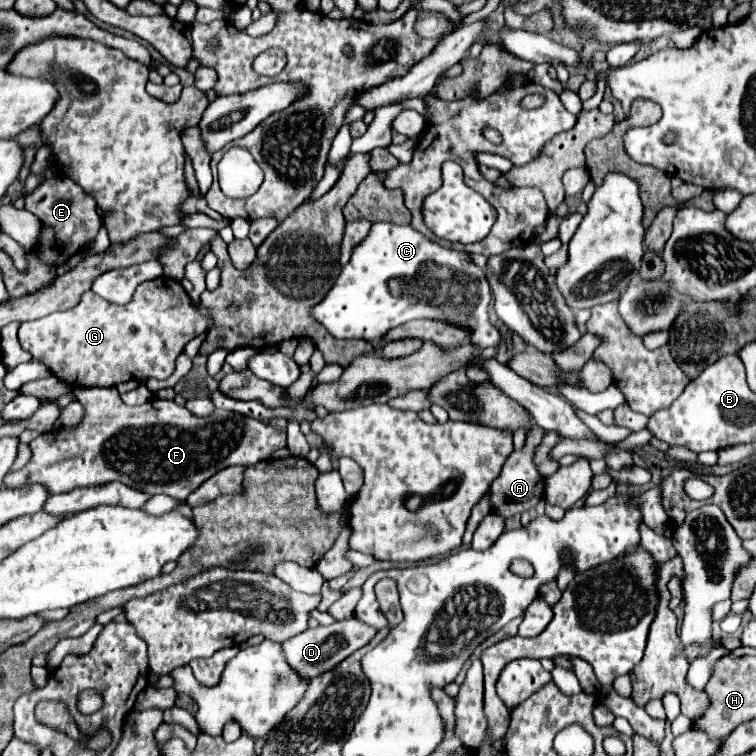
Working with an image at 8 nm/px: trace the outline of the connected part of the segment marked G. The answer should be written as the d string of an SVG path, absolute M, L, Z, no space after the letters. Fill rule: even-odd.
M160 276L140 284L126 306L104 302L88 290L72 310L24 322L18 338L24 350L72 386L116 386L132 378L168 378L178 354L208 324L212 322L196 312L180 282Z

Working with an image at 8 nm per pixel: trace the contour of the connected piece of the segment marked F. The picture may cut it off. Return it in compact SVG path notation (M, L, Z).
M74 388L74 398L84 406L84 416L76 428L62 428L56 432L40 434L32 444L32 460L18 472L6 476L8 488L18 488L28 482L44 484L52 494L70 492L84 486L100 486L120 480L136 490L148 494L168 494L178 500L186 500L202 482L232 464L252 466L260 460L268 460L270 454L286 446L284 430L272 428L260 420L246 418L228 410L214 410L210 416L194 416L186 406L178 406L172 400L152 398L142 406L126 406L116 388Z

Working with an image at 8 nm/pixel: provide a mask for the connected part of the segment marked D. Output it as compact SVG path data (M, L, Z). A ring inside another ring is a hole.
M350 618L350 620L342 620L342 622L334 622L330 626L318 626L318 628L308 628L306 632L300 632L298 636L292 636L292 640L284 642L284 654L290 662L290 666L300 672L302 678L312 680L314 676L332 670L336 664L340 664L346 656L350 656L352 652L356 652L358 648L366 646L374 636L376 636L376 628Z

